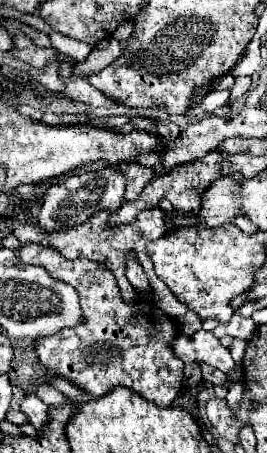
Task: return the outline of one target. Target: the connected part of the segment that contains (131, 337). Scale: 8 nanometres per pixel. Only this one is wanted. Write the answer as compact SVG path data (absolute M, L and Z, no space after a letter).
M25 244L17 252L17 256L25 264L43 266L53 278L71 284L79 292L79 298L81 298L81 308L85 314L83 324L79 324L75 328L65 328L53 336L47 336L47 338L41 338L35 342L39 360L49 370L53 370L57 376L67 378L77 388L83 388L93 398L105 396L107 392L111 392L111 388L125 386L125 388L131 388L133 392L137 392L139 396L143 396L145 400L155 402L157 406L173 404L173 398L181 392L183 382L185 382L183 380L183 362L173 354L173 348L171 348L171 344L177 336L177 328L175 328L173 320L163 314L163 310L159 306L155 306L153 302L135 302L135 304L123 302L115 276L105 266L91 262L87 258L67 260L55 248L43 248L39 244Z

